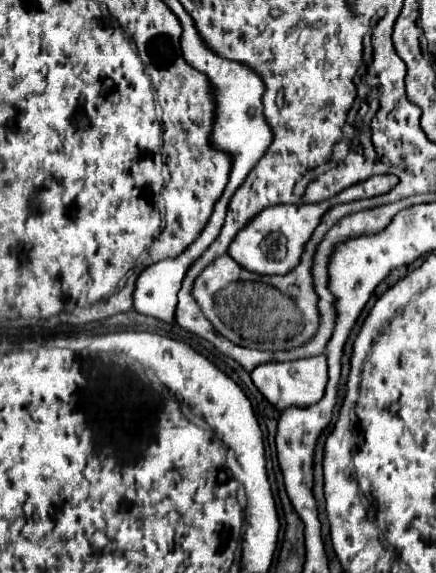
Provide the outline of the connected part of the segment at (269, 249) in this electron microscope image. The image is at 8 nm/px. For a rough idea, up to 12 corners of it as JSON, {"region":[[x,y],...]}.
{"region":[[372,176],[318,204],[264,208],[228,254],[256,274],[286,274],[322,214],[390,192]]}

